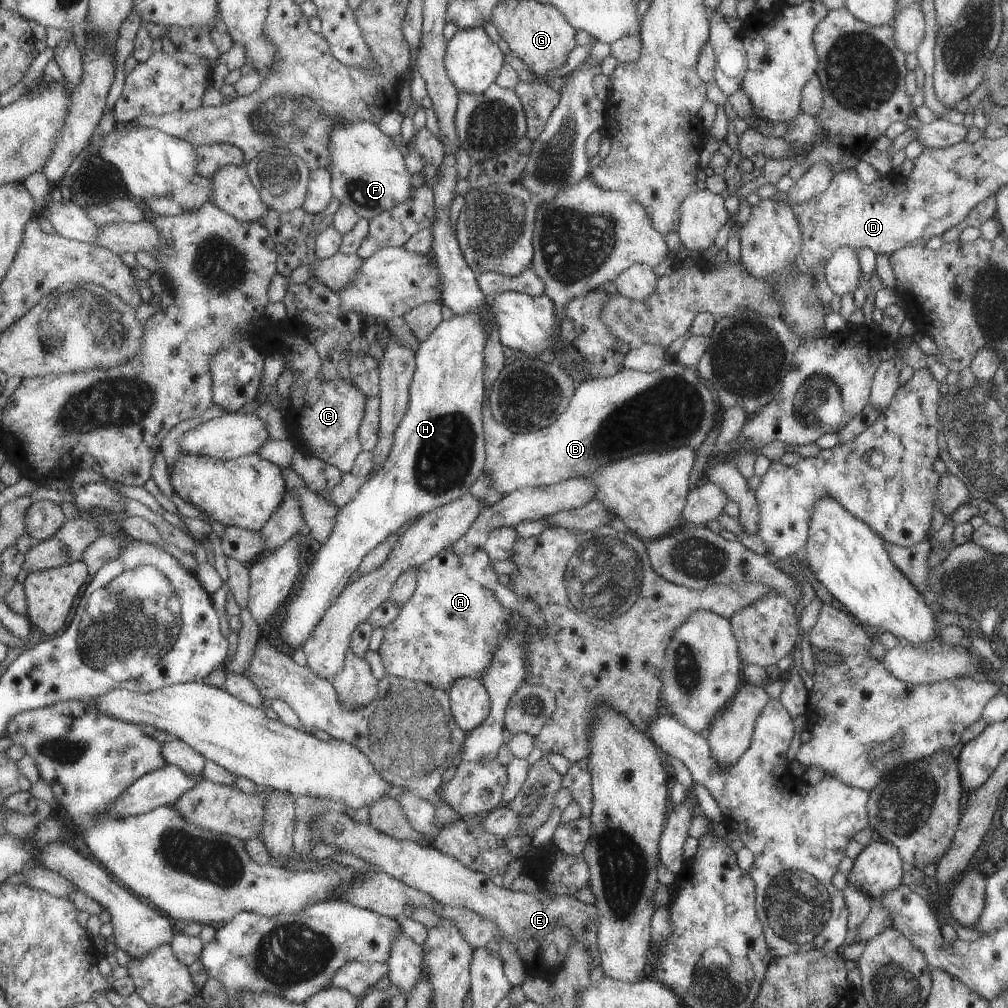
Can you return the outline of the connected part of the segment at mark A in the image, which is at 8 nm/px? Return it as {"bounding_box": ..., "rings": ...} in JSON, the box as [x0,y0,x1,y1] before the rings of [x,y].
{"bounding_box":[378,546,507,693],"rings":[[[449,546],[449,548],[445,548],[443,551],[437,552],[437,554],[432,556],[431,559],[415,568],[415,578],[417,578],[417,584],[415,585],[413,594],[411,594],[409,600],[403,603],[403,606],[399,609],[399,614],[397,614],[397,616],[395,616],[395,618],[387,624],[387,626],[383,627],[384,634],[378,649],[378,654],[385,674],[404,678],[405,680],[423,682],[423,684],[428,684],[429,686],[438,688],[446,693],[447,690],[449,690],[449,686],[453,684],[453,680],[457,680],[460,677],[471,677],[480,681],[481,676],[484,675],[485,668],[487,668],[489,663],[492,662],[493,652],[497,650],[497,636],[499,636],[501,631],[504,630],[504,622],[506,621],[507,612],[504,611],[500,601],[497,600],[496,593],[491,592],[489,588],[485,588],[485,586],[479,584],[477,580],[473,580],[468,576],[468,573],[465,572],[465,568],[463,568],[457,560],[456,553],[453,552],[453,546]]]}

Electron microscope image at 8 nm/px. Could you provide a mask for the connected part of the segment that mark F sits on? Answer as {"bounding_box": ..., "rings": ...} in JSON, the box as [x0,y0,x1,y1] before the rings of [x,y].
{"bounding_box":[327,121,412,222],"rings":[[[366,121],[344,123],[334,127],[328,139],[332,164],[327,170],[330,173],[332,199],[351,208],[358,219],[369,222],[412,196],[412,174],[405,170],[400,147],[389,136],[382,134],[376,125]]]}

